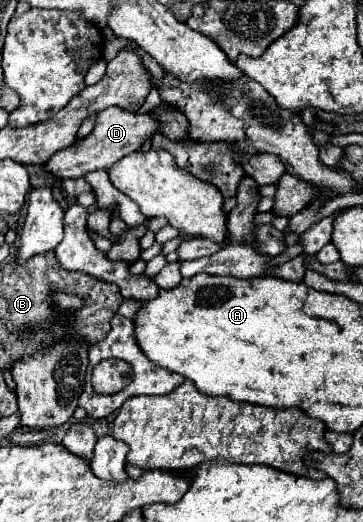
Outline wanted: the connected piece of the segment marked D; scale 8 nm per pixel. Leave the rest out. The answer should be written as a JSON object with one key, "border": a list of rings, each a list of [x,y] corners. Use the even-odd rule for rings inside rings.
{"border":[[[107,109],[105,113],[97,115],[97,123],[87,137],[57,151],[43,165],[43,169],[45,169],[45,173],[51,173],[59,179],[69,179],[69,177],[77,179],[77,177],[83,177],[97,169],[109,169],[109,165],[113,165],[121,157],[141,149],[143,141],[151,139],[153,133],[157,133],[157,131],[159,131],[159,125],[157,125],[157,119],[153,119],[153,113],[137,115],[137,113],[121,113],[121,109]]]}

